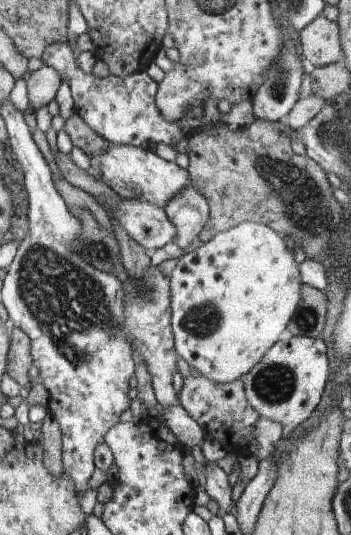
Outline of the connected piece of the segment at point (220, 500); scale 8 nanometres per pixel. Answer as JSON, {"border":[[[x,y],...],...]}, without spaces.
{"border":[[[208,463],[206,467],[208,473],[205,489],[218,504],[219,516],[225,516],[237,503],[233,501],[233,485],[229,481],[229,475],[216,463],[211,463],[211,465]]]}

